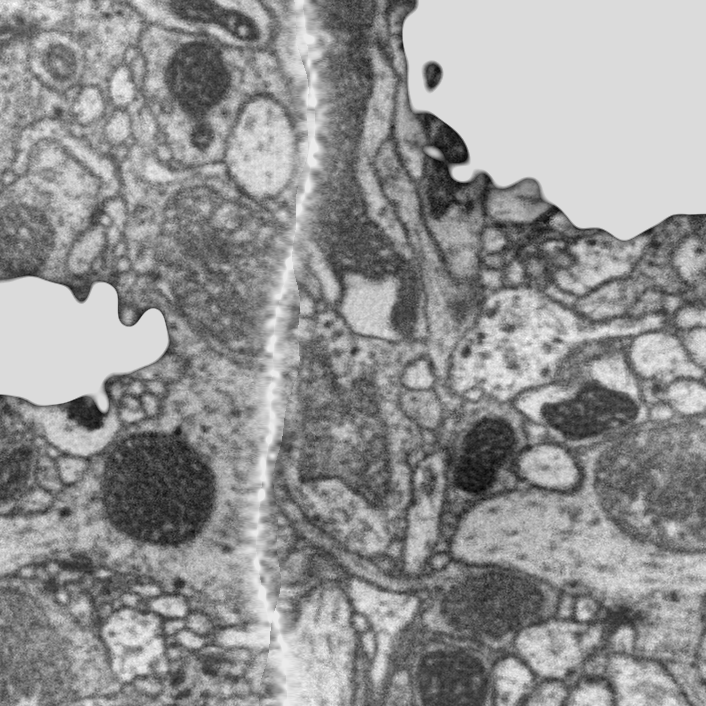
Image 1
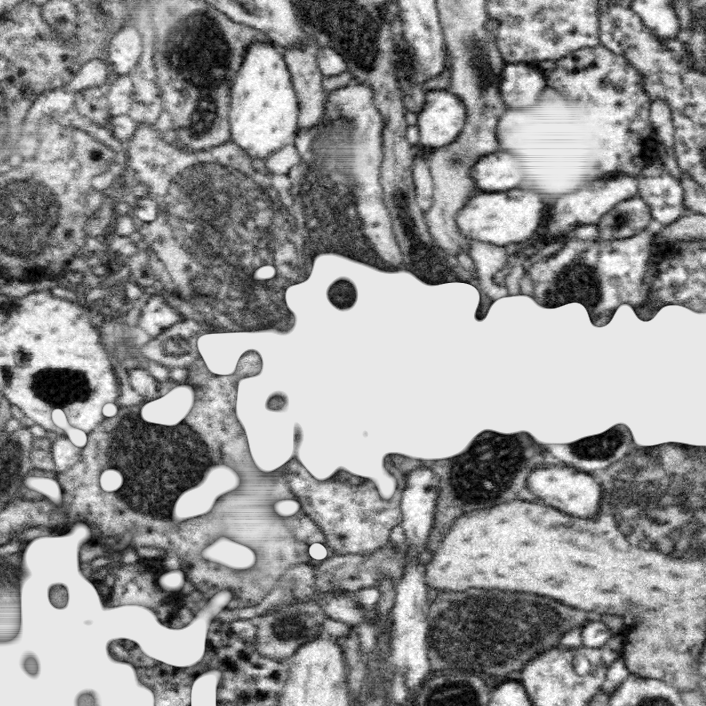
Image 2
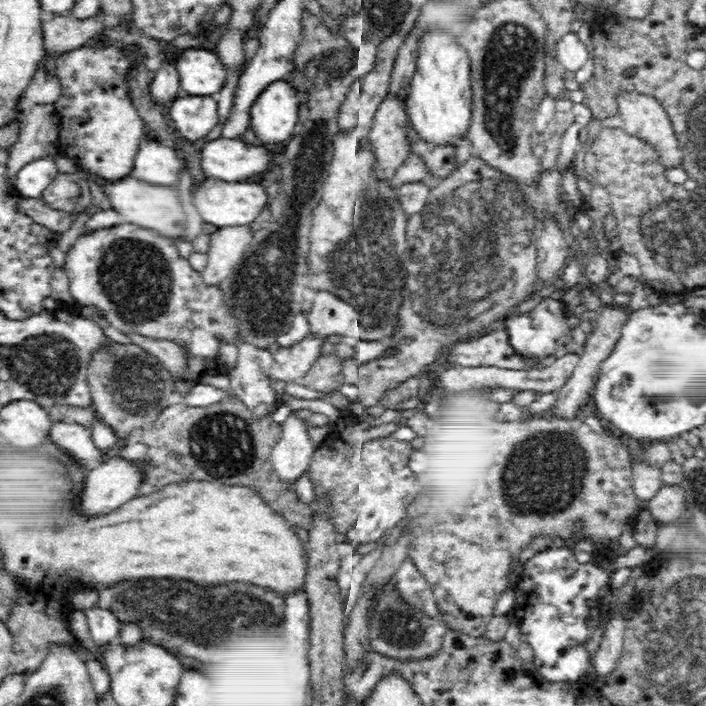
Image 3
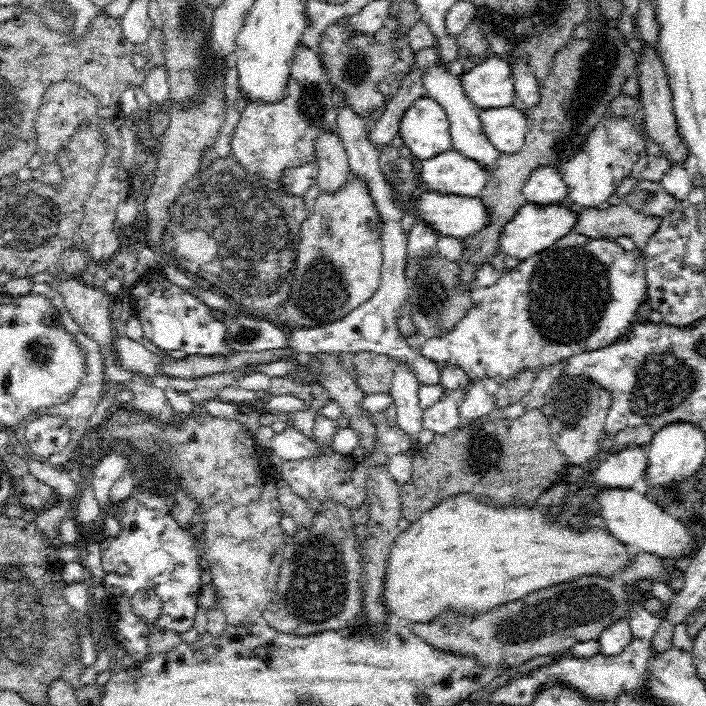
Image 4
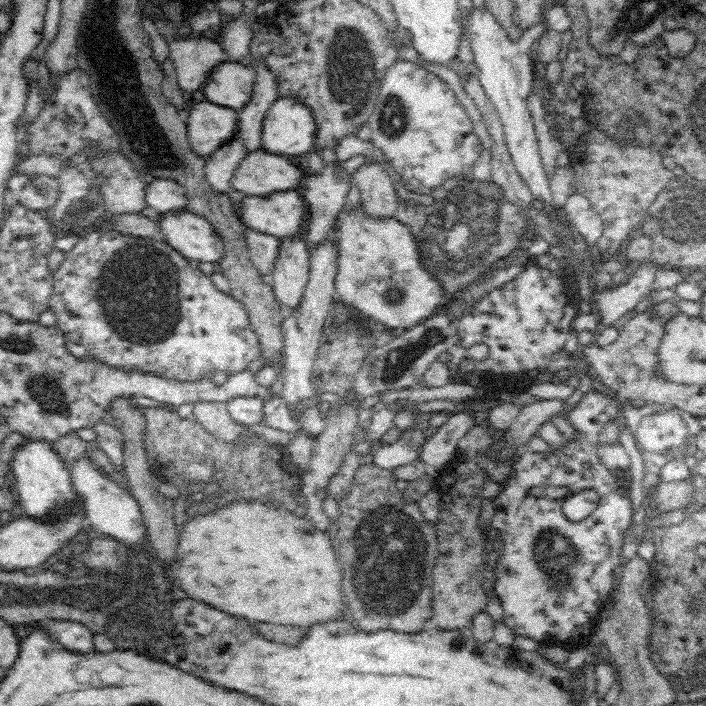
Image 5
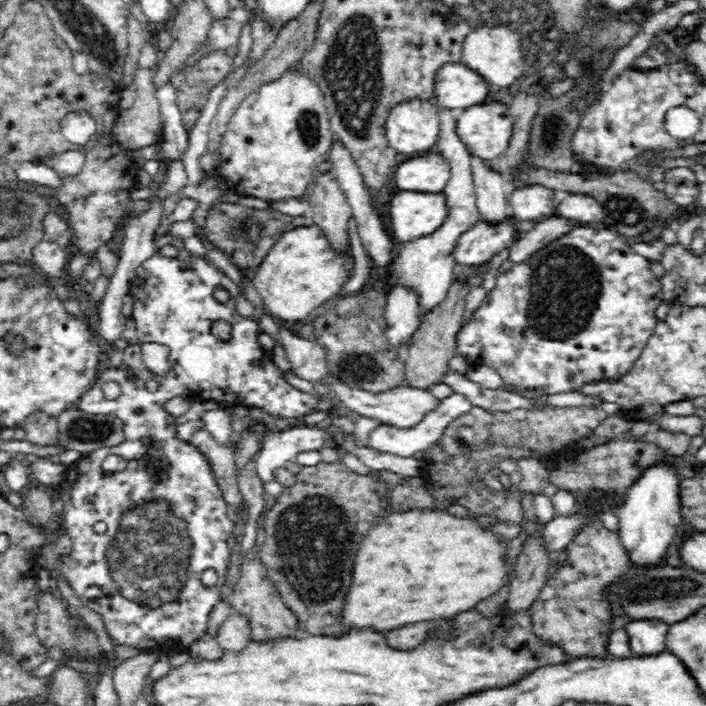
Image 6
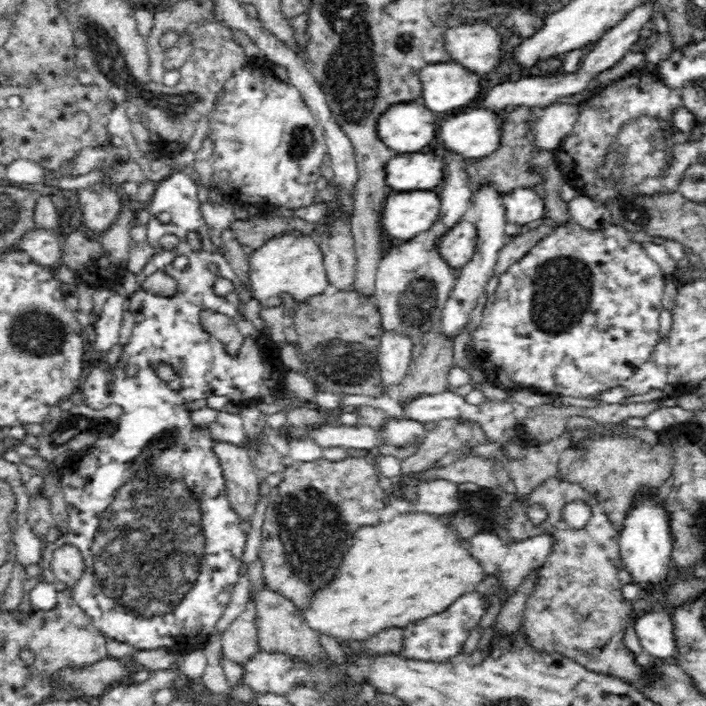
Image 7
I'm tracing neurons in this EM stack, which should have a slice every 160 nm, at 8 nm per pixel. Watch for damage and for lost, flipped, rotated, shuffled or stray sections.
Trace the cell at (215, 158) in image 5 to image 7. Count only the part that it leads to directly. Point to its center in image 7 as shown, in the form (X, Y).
(489, 218)

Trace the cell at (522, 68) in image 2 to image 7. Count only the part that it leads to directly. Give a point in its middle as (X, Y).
(446, 86)

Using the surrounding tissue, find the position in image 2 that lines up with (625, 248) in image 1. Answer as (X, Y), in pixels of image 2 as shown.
(624, 269)

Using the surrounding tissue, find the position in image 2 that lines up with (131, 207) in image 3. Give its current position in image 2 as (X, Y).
(575, 221)

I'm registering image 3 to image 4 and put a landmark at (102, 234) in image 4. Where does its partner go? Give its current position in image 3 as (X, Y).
(602, 248)

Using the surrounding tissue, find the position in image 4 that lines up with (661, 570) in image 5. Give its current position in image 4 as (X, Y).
(44, 570)

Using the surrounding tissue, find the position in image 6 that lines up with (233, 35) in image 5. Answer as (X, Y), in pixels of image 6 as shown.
(472, 35)

